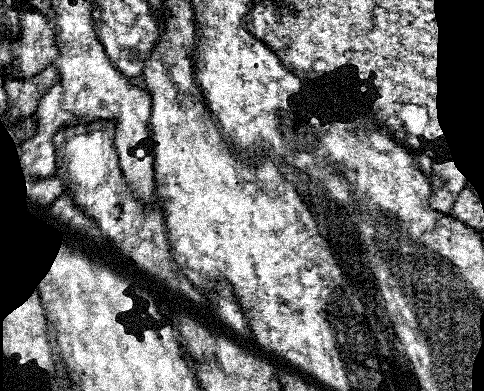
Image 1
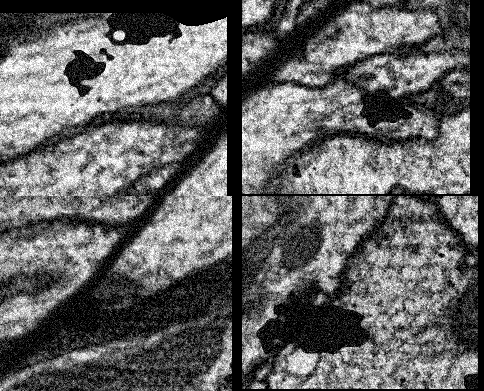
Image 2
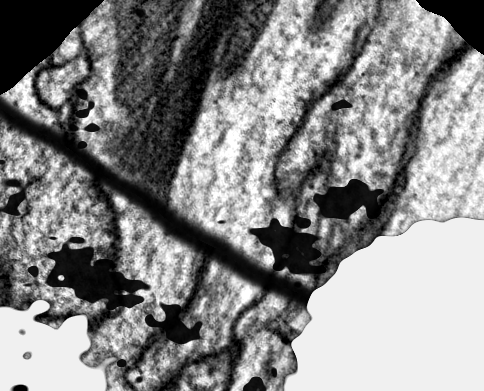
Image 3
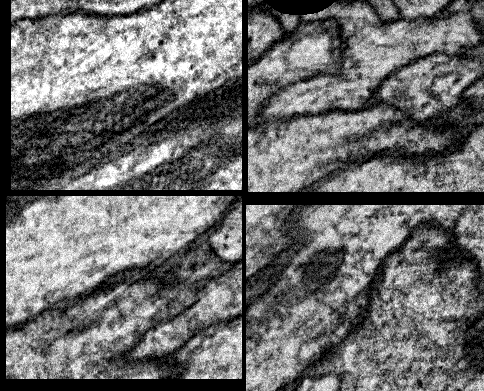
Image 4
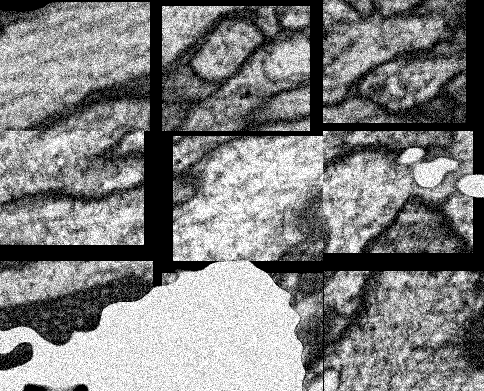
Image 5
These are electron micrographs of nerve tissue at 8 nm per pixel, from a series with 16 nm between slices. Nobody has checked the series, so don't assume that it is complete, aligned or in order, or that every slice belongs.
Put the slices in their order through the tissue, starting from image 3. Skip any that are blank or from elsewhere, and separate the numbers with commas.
3, 2, 5, 1, 4

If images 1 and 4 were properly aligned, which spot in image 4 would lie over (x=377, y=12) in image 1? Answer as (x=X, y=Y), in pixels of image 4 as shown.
(x=432, y=351)

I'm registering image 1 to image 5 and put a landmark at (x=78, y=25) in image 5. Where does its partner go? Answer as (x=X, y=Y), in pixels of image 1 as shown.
(x=88, y=330)

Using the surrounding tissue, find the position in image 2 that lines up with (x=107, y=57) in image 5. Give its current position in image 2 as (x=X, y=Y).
(x=118, y=82)

